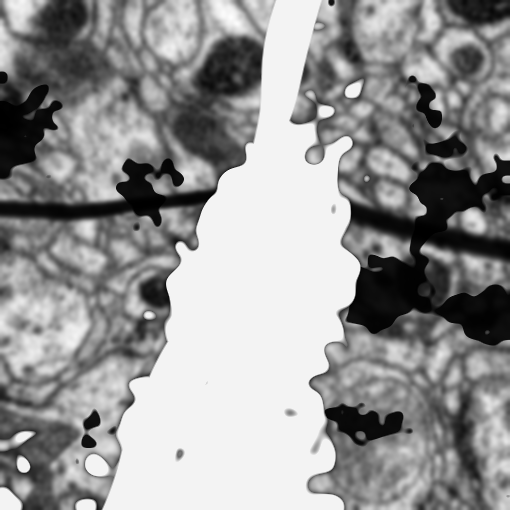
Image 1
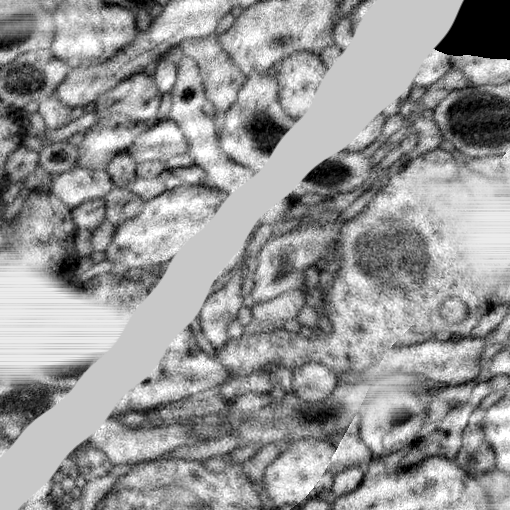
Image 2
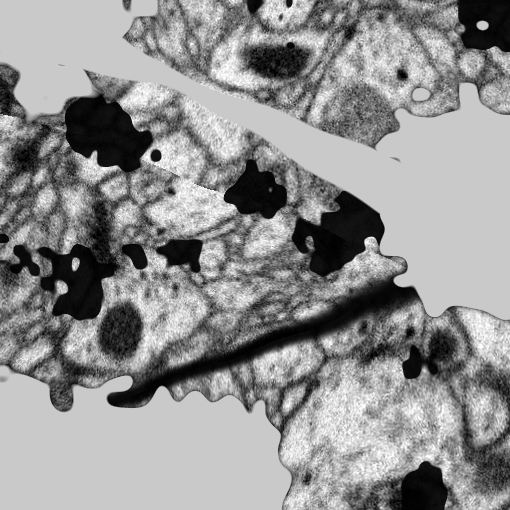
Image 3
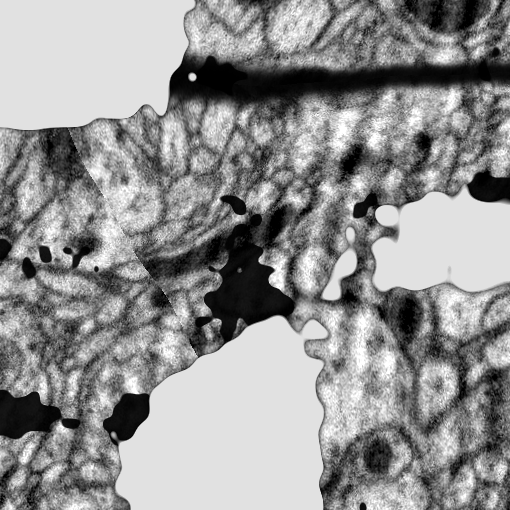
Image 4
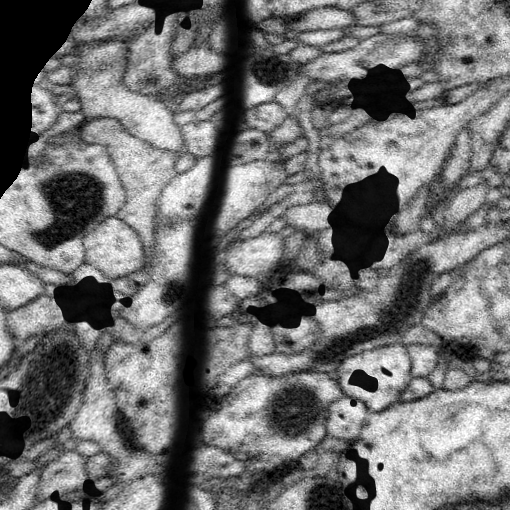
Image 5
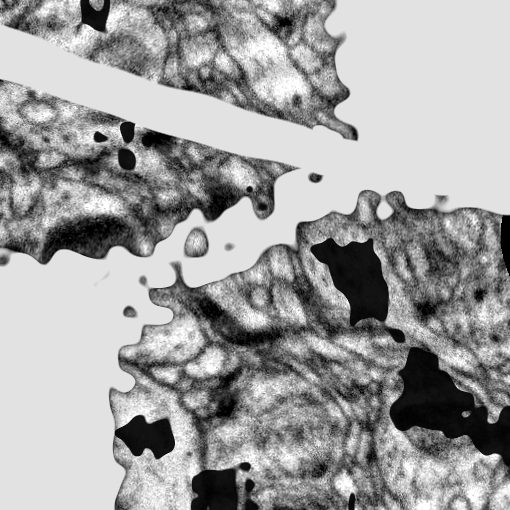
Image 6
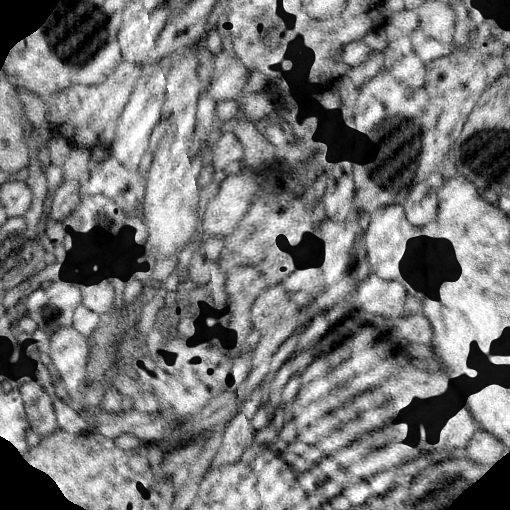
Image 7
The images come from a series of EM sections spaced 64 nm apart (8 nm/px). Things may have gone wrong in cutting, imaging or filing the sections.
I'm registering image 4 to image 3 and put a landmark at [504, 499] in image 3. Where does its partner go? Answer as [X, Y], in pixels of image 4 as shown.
[463, 457]

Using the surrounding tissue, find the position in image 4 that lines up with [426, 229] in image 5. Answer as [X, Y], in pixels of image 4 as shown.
[129, 286]

